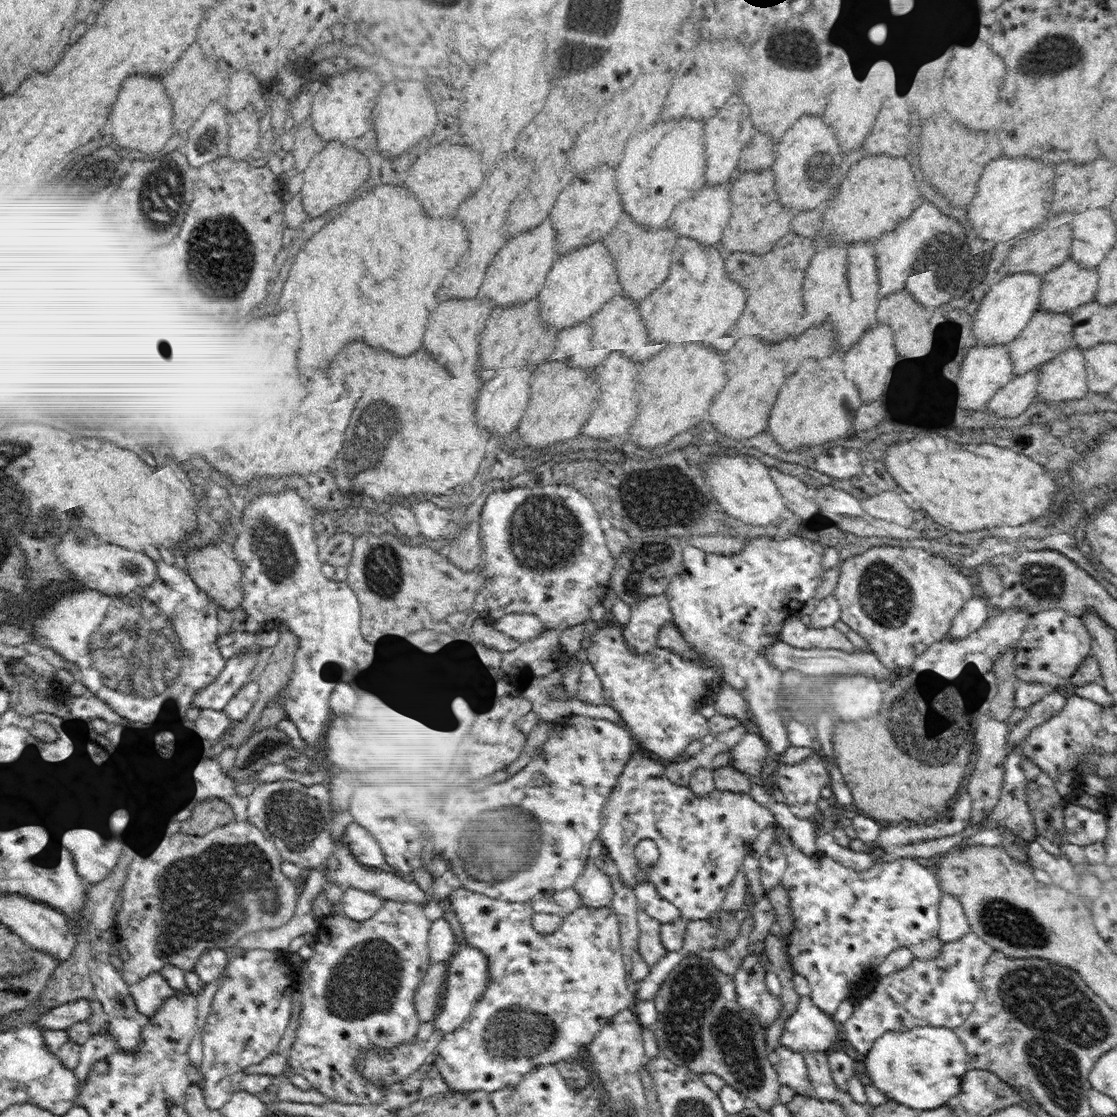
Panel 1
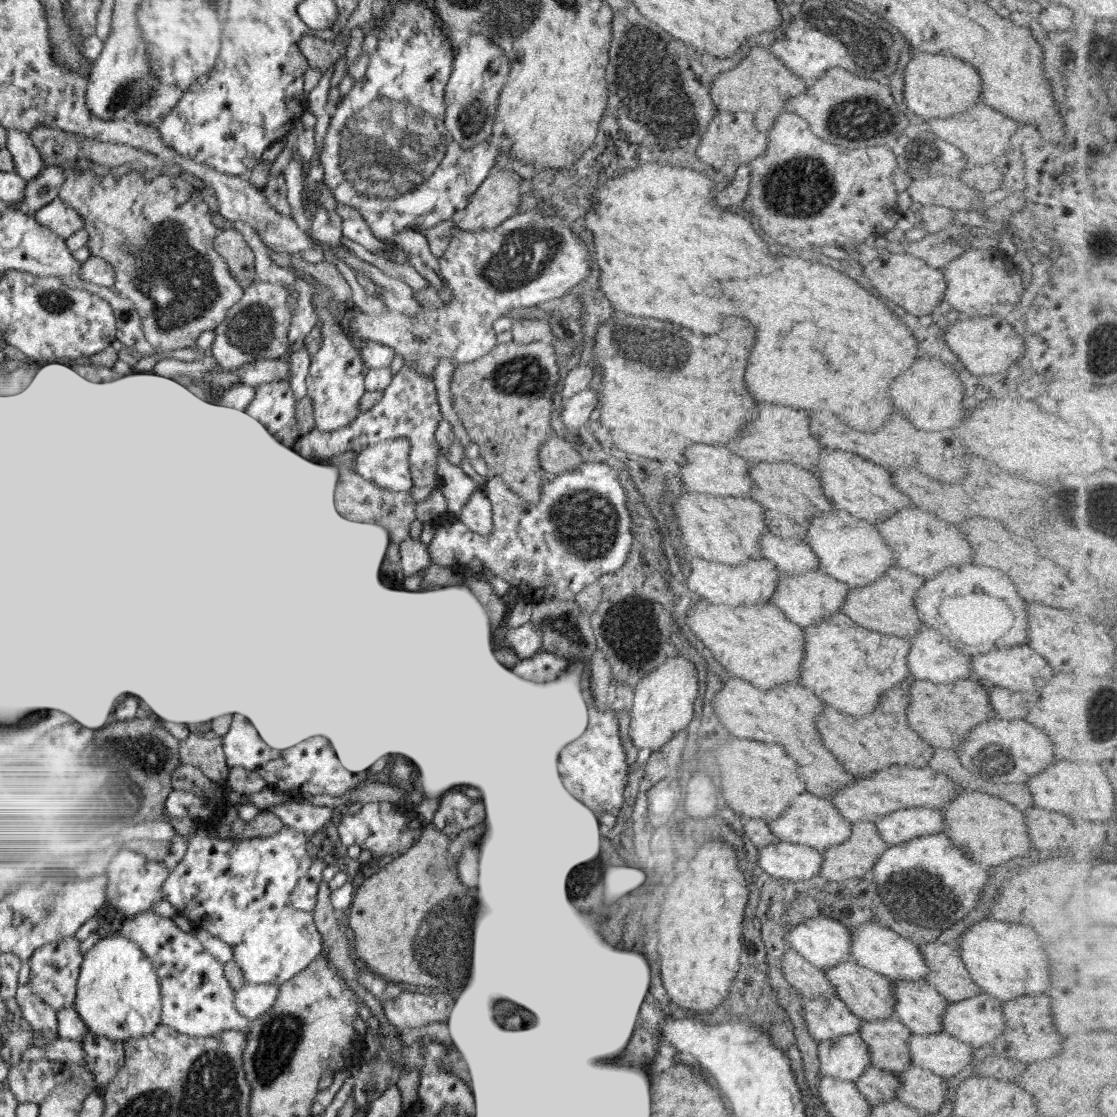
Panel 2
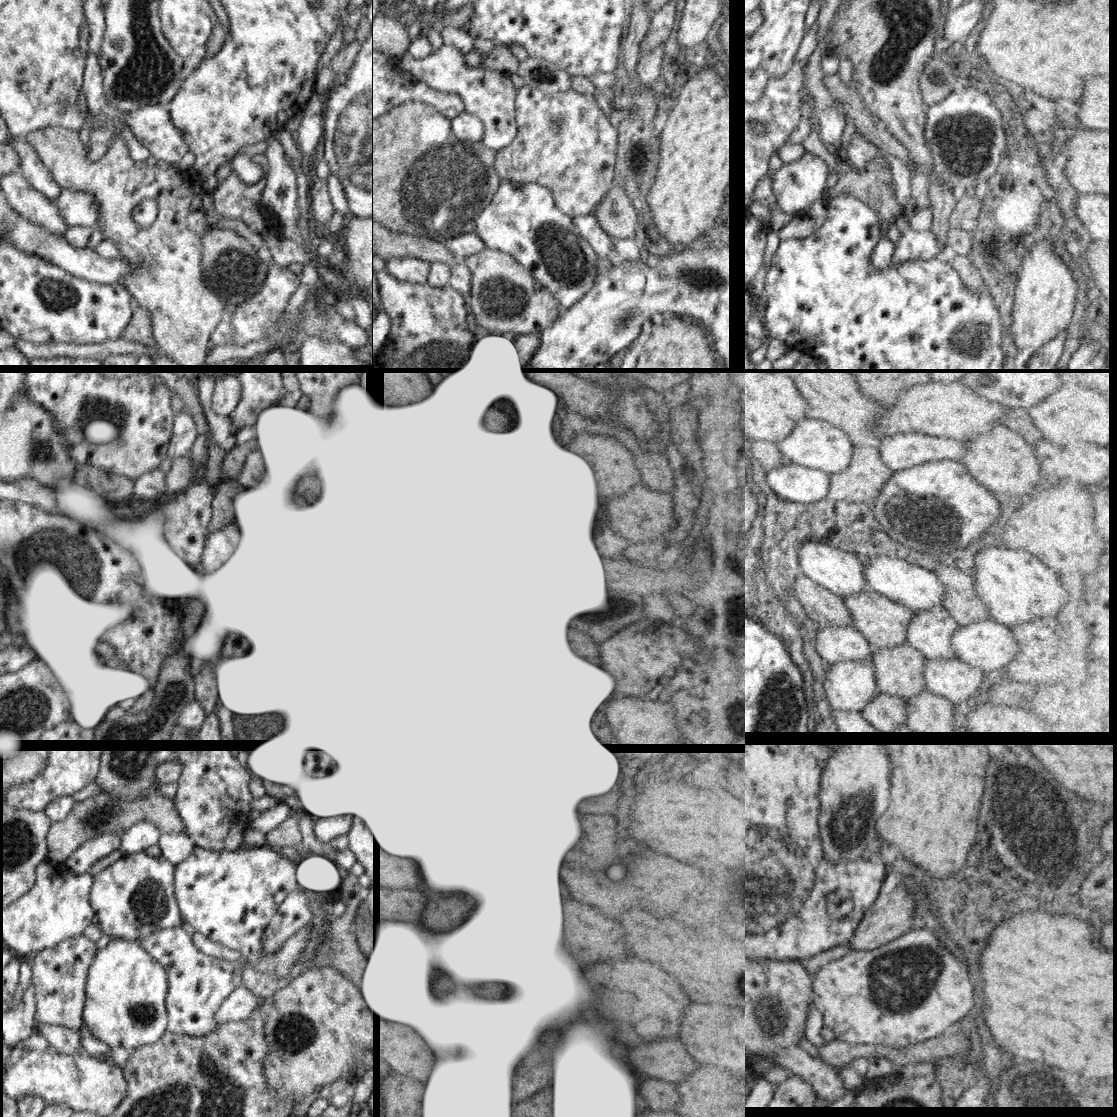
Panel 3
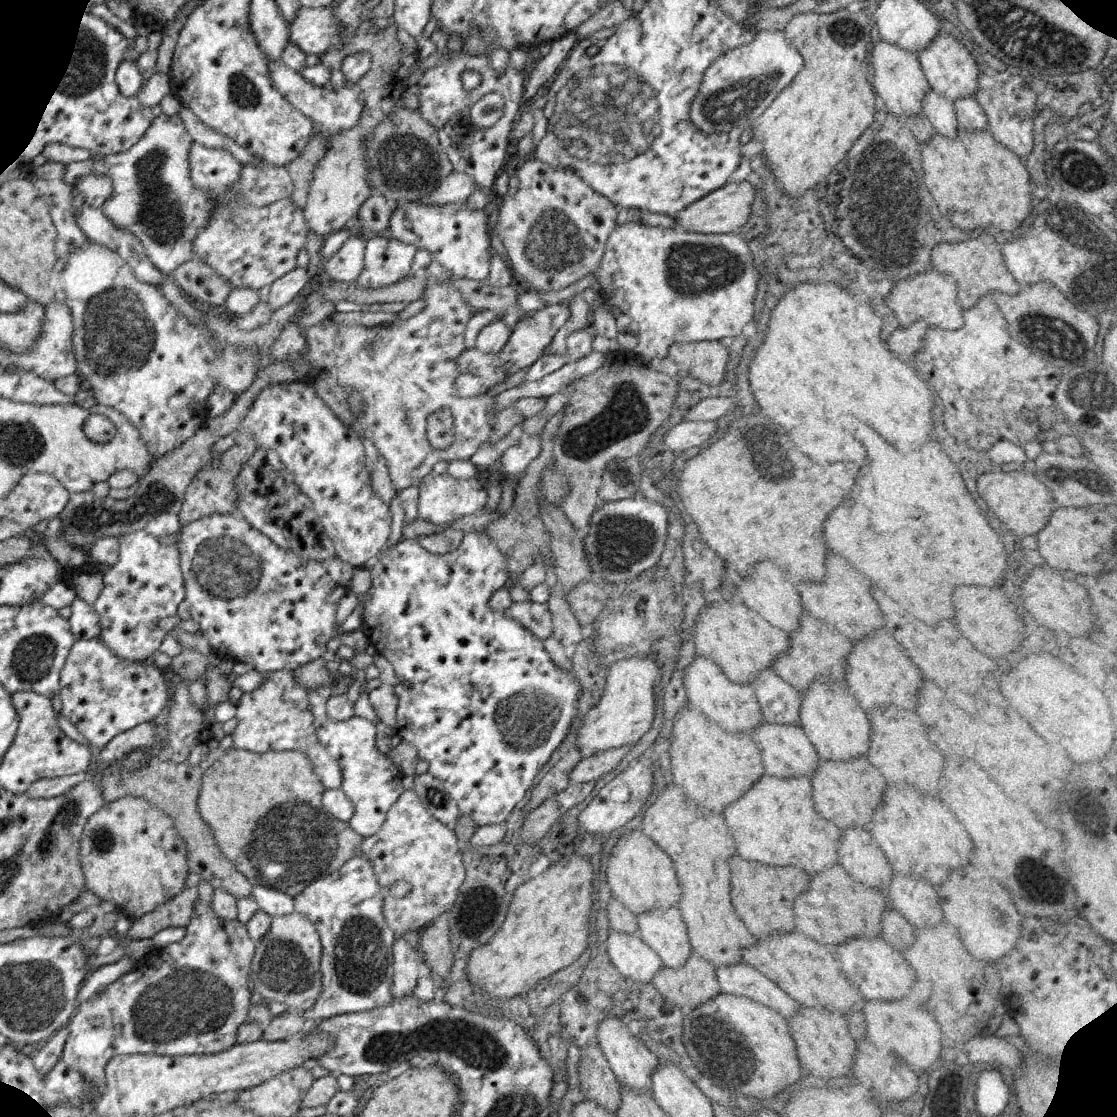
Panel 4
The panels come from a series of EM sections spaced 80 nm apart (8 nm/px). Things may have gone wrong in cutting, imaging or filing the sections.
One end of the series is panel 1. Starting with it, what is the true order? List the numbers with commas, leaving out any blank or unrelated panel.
1, 2, 3, 4

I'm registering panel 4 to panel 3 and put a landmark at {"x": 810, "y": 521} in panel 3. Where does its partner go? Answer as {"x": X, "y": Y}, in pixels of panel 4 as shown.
{"x": 620, "y": 988}

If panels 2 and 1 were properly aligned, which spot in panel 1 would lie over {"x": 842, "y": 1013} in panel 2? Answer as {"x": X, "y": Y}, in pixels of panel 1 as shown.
{"x": 1068, "y": 355}

